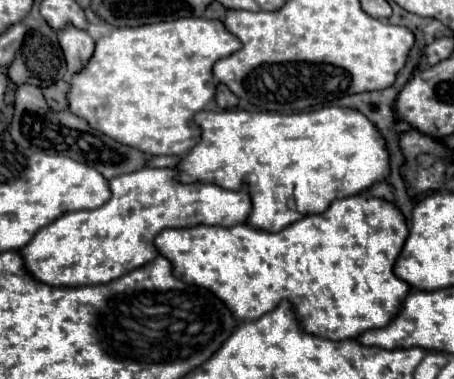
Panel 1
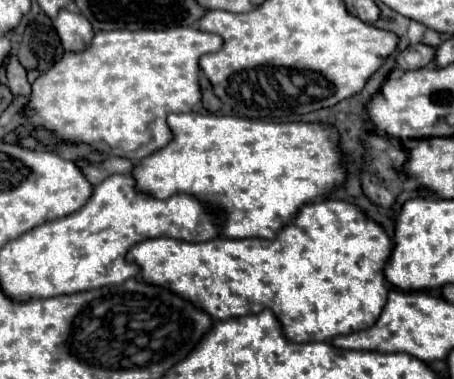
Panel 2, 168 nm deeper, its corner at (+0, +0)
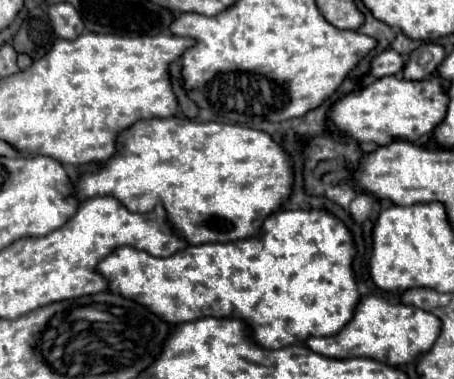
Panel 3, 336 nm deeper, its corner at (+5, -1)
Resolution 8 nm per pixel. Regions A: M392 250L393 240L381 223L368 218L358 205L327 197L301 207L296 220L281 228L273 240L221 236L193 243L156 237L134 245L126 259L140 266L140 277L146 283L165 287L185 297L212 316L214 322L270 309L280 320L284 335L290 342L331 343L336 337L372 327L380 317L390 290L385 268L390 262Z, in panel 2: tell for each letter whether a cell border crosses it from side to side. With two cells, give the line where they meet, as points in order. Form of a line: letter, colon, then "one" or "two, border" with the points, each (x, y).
A: one

